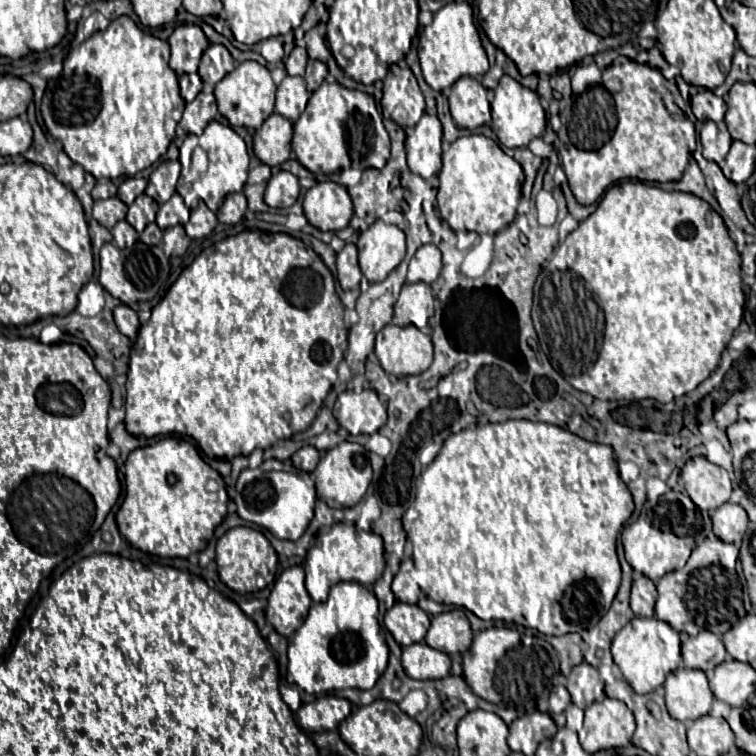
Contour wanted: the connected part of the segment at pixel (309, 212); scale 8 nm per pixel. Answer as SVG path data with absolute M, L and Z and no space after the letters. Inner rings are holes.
M318 182L304 194L304 216L318 230L342 230L348 226L354 208L348 190L336 182Z

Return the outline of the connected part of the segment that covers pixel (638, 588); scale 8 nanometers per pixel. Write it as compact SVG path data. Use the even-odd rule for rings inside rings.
M634 574L632 592L630 592L630 608L636 616L654 616L656 602L656 586L644 574Z

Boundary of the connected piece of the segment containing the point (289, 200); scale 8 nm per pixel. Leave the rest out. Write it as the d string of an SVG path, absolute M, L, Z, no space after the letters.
M280 170L268 180L264 202L274 208L286 208L298 200L298 194L300 194L298 178L286 170Z

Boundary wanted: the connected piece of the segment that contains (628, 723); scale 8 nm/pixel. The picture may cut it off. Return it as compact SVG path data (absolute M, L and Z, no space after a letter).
M604 698L602 702L592 702L586 712L584 712L584 726L578 732L580 736L580 744L588 754L594 754L598 750L606 750L606 748L618 748L618 746L628 746L630 738L636 730L634 724L634 714L628 710L628 706L620 700L612 700L612 698Z

